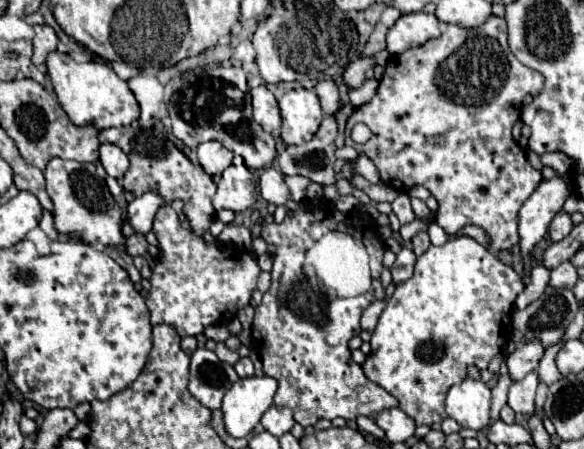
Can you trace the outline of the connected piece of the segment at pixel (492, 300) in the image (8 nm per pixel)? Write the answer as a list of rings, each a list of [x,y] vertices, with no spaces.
[[[456,236],[442,246],[430,246],[418,258],[414,276],[404,284],[398,284],[388,300],[376,330],[372,332],[372,352],[362,364],[364,374],[398,398],[400,408],[412,416],[418,426],[440,424],[448,418],[444,410],[448,388],[460,384],[468,376],[470,366],[484,370],[494,356],[504,352],[512,328],[512,306],[522,290],[520,276],[470,236]]]

